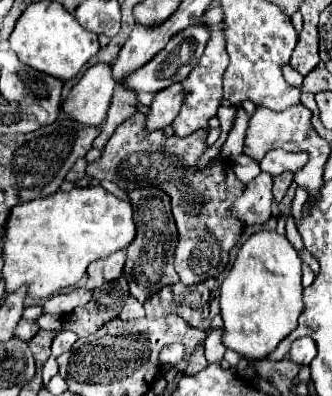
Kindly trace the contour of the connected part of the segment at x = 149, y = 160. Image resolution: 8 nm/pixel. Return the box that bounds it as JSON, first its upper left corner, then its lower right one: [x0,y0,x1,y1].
[87,111,243,285]

